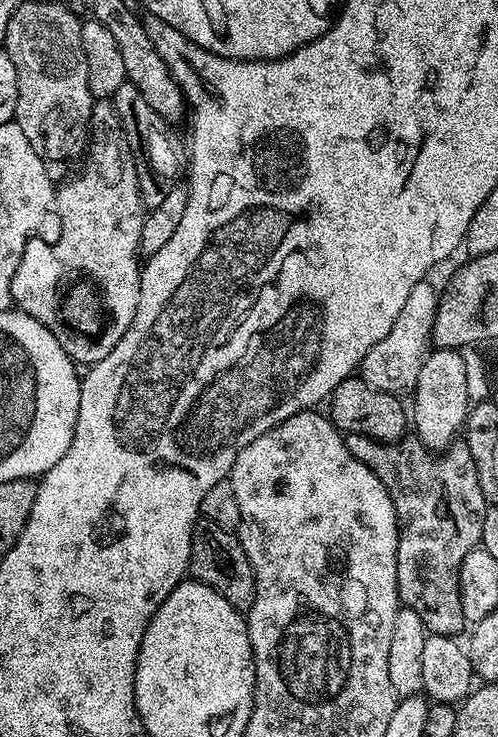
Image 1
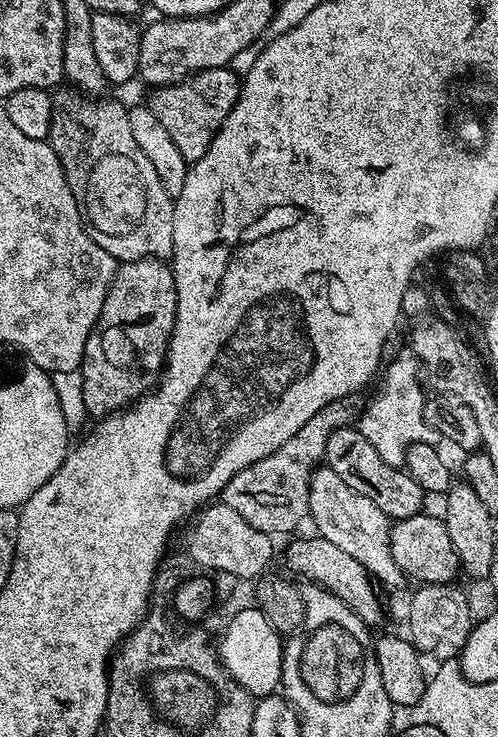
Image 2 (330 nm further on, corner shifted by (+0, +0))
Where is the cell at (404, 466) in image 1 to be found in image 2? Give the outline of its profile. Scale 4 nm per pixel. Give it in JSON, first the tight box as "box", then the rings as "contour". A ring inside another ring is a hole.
{"box":[324,427,426,521],"contour":[[[355,427],[339,428],[334,430],[334,434],[330,434],[324,460],[327,467],[332,468],[350,489],[370,498],[390,521],[405,520],[425,511],[426,493],[420,483],[409,476],[407,471],[382,462],[378,450],[374,450],[374,446],[370,446],[370,442],[366,442],[366,438]]]}

